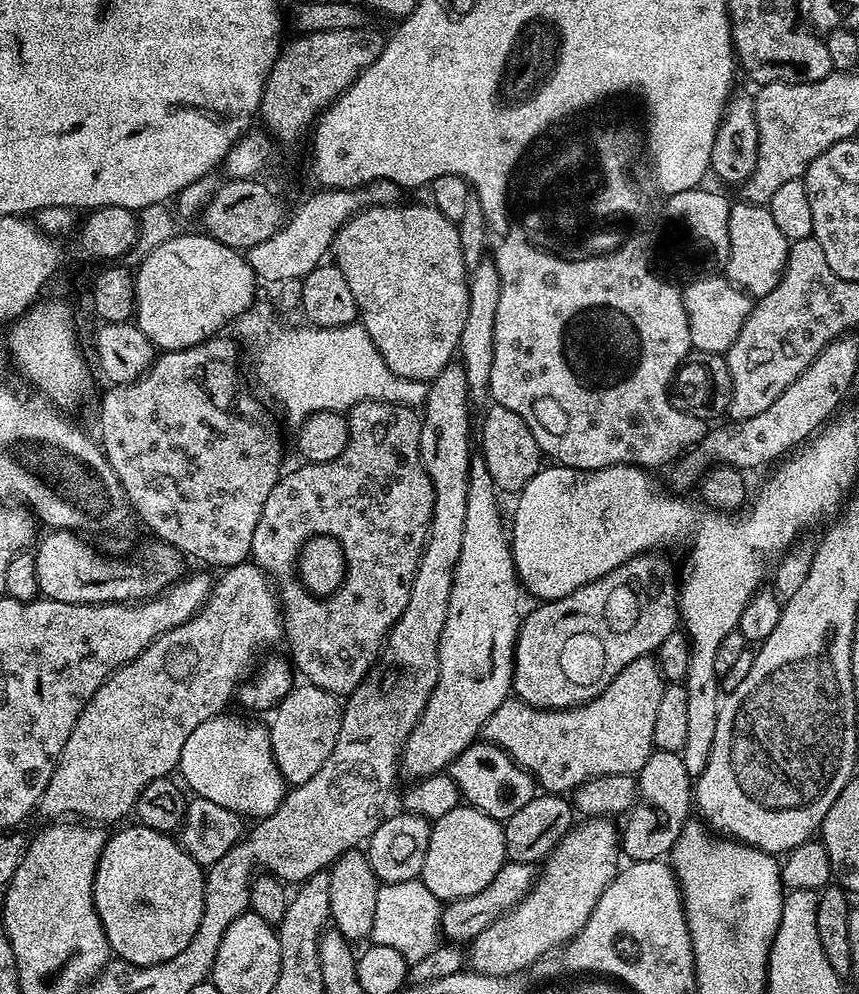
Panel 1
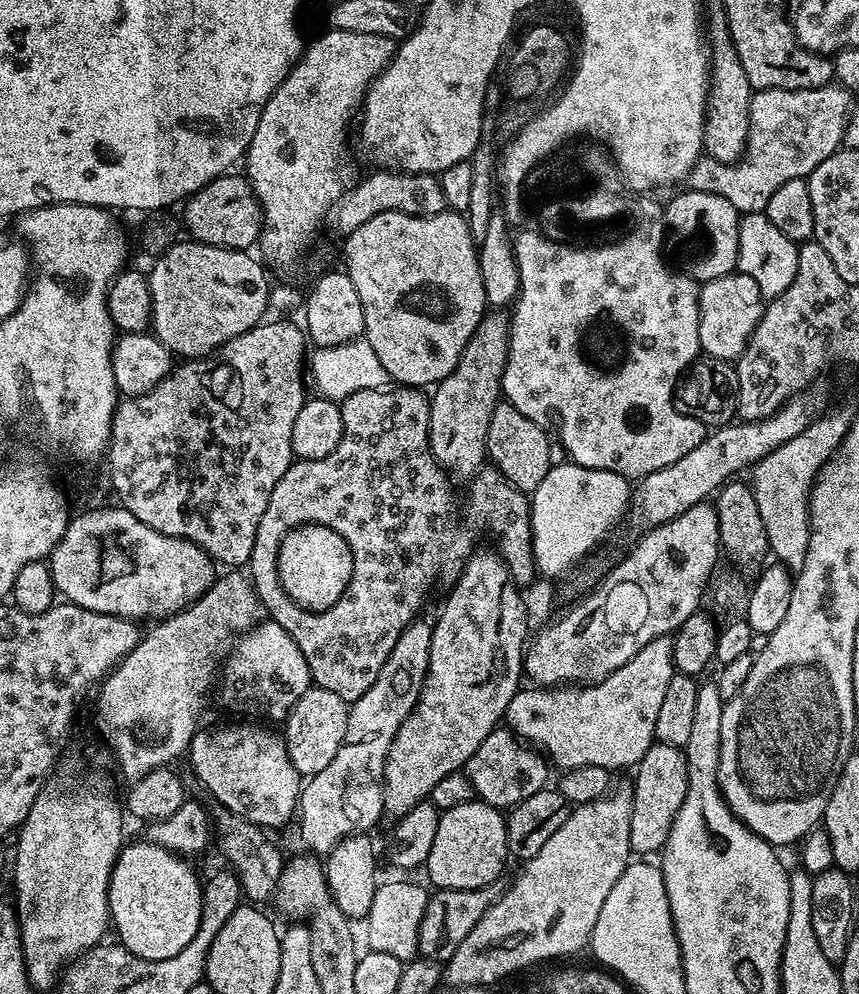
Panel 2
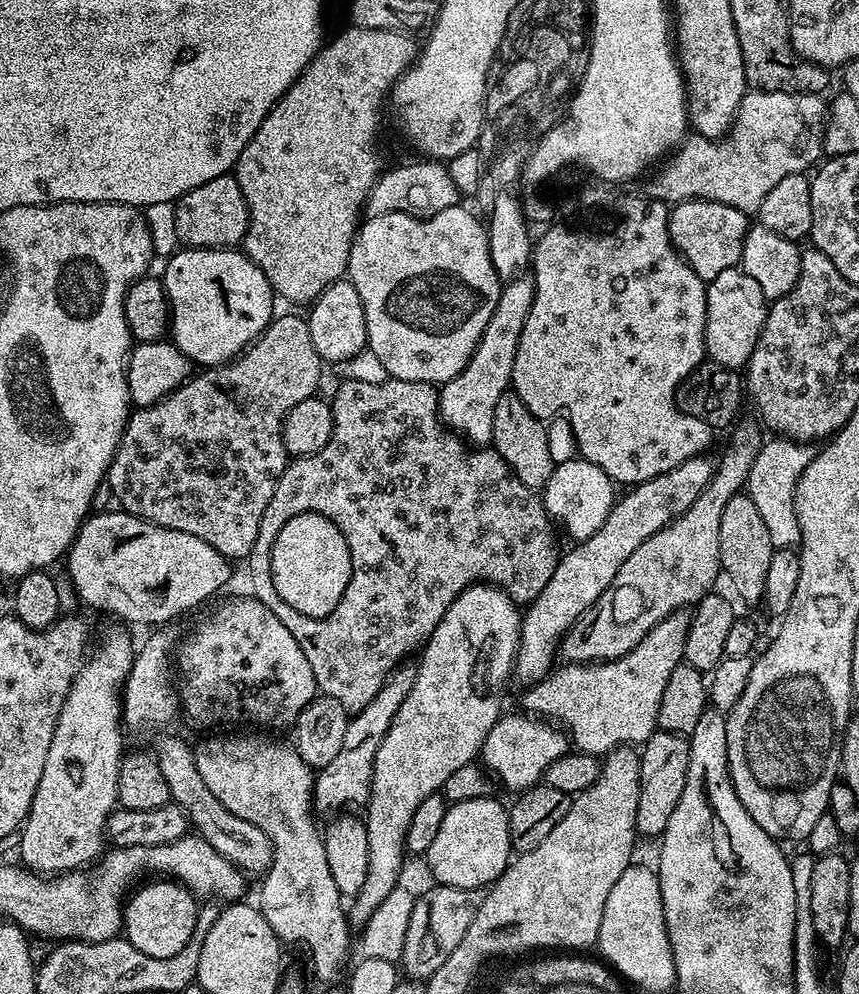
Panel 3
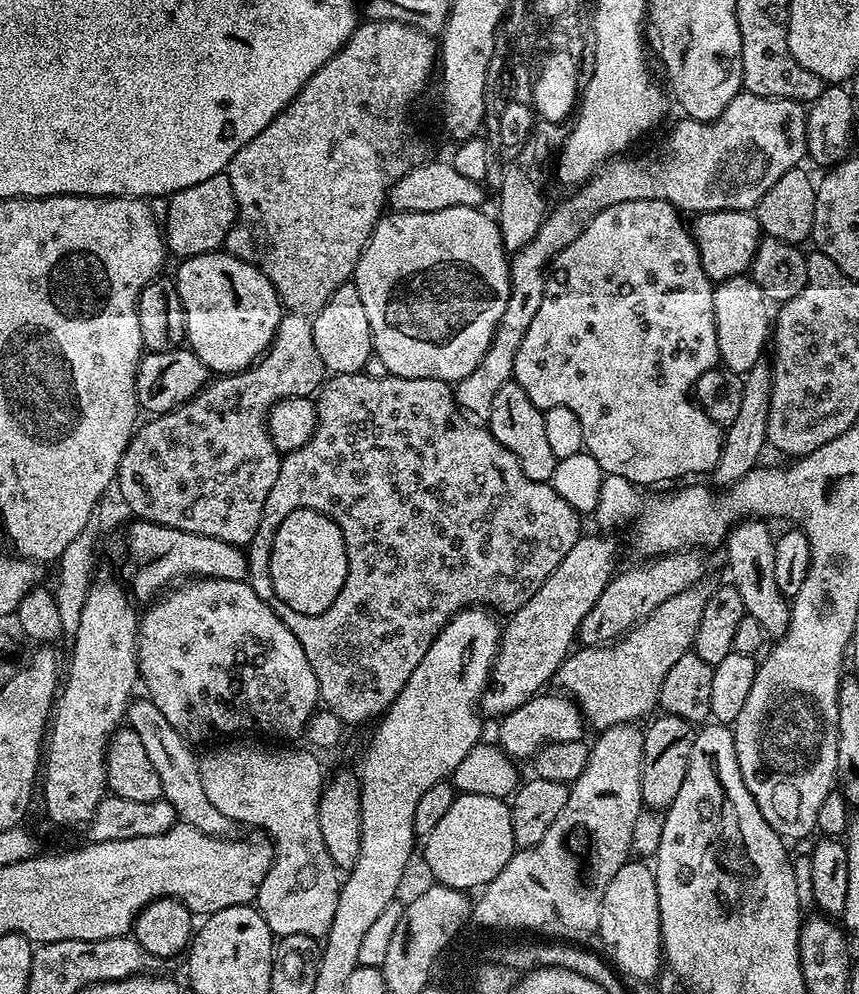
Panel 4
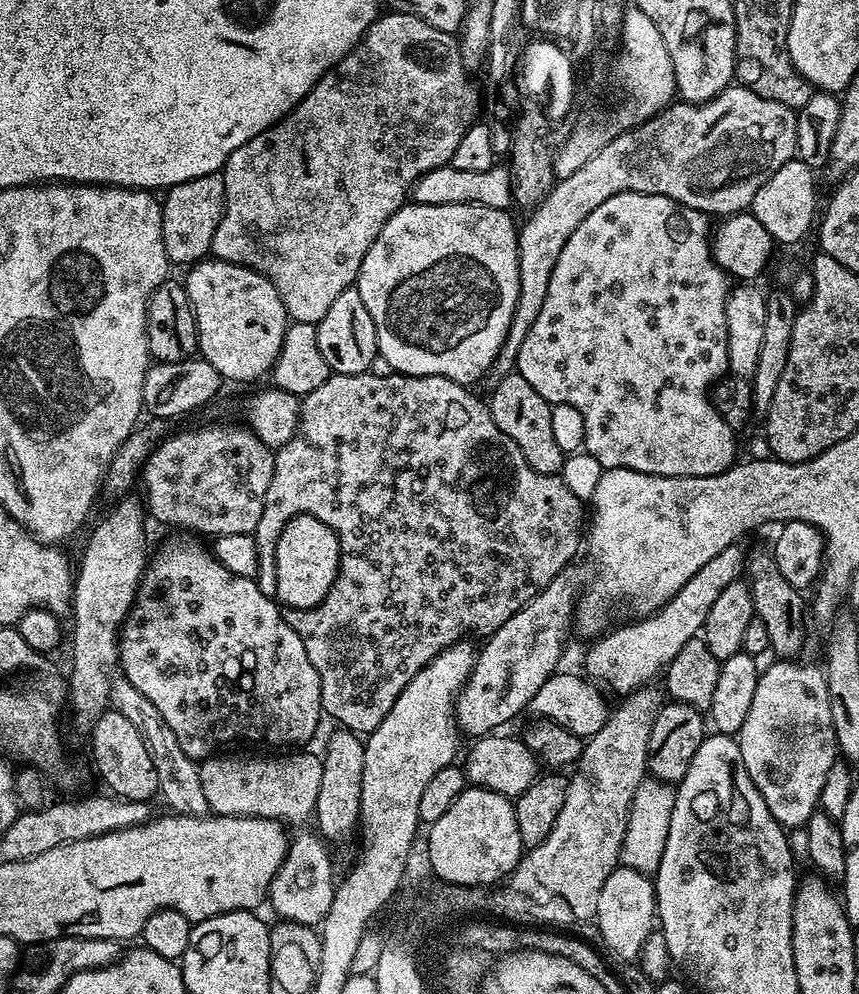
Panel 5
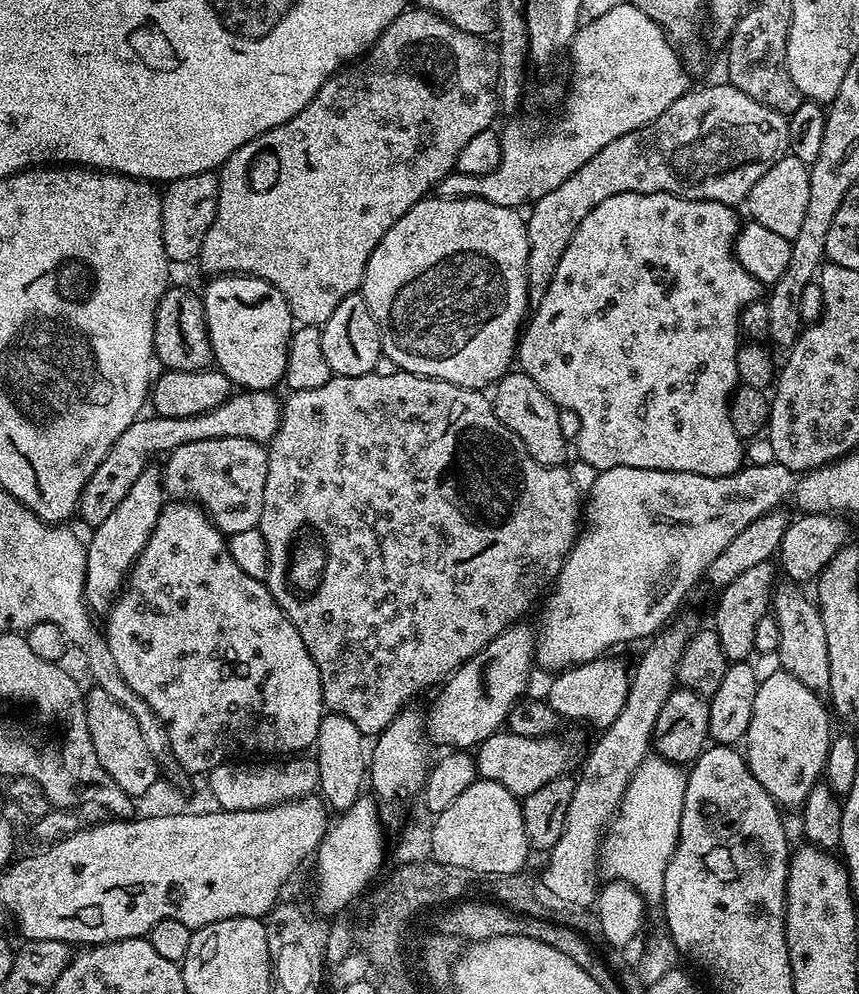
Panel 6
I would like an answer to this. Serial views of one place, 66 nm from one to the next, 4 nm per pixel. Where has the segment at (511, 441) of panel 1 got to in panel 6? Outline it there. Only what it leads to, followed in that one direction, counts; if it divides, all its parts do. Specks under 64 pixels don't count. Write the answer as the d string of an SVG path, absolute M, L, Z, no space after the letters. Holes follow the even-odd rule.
M509 370L496 381L494 385L496 396L492 400L492 408L496 412L497 418L506 425L526 446L530 458L542 466L559 468L565 463L568 452L570 456L570 440L564 437L564 428L560 425L561 409L557 408L556 403L522 371Z

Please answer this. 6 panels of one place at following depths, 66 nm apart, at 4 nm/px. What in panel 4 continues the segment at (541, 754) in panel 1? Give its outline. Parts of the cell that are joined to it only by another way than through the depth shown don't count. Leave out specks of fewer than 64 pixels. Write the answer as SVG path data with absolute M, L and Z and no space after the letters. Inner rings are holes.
M708 582L690 586L682 594L674 594L674 598L666 598L662 606L619 640L599 646L580 646L569 652L560 667L558 681L565 688L561 689L576 701L591 727L593 724L596 730L603 730L615 724L636 724L643 716L651 717L657 711L666 673L682 654L693 651L698 622L702 622L702 610L713 591L713 585Z

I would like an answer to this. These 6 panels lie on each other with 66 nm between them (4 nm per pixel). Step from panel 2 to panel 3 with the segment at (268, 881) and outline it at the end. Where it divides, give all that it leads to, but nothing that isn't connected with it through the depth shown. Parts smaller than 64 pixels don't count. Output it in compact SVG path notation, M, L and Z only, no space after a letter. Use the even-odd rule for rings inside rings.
M164 736L156 744L154 755L158 762L158 770L162 770L162 778L166 778L166 786L170 786L171 803L182 806L188 816L188 823L195 835L201 836L218 854L230 861L235 868L249 877L263 877L274 859L272 839L258 826L246 822L246 818L238 818L238 814L230 814L213 792L202 782L202 774L198 774L196 754L193 745L179 740L176 736Z

